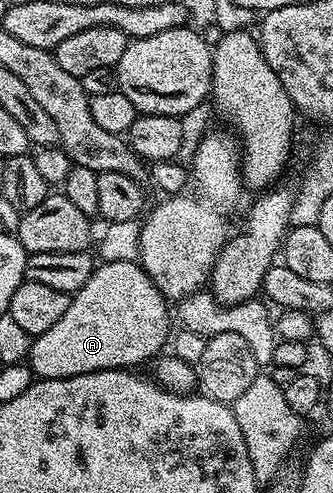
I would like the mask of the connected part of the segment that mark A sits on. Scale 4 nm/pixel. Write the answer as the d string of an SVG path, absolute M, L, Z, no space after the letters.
M106 261L97 264L90 279L86 279L86 283L78 292L71 294L71 299L70 307L66 307L62 319L58 319L58 323L54 323L50 331L35 337L29 347L26 361L37 378L49 381L70 379L74 375L86 375L107 369L131 370L133 367L140 367L136 365L142 364L143 361L151 362L161 352L159 349L169 344L169 302L162 295L162 291L158 291L147 271L137 262Z

